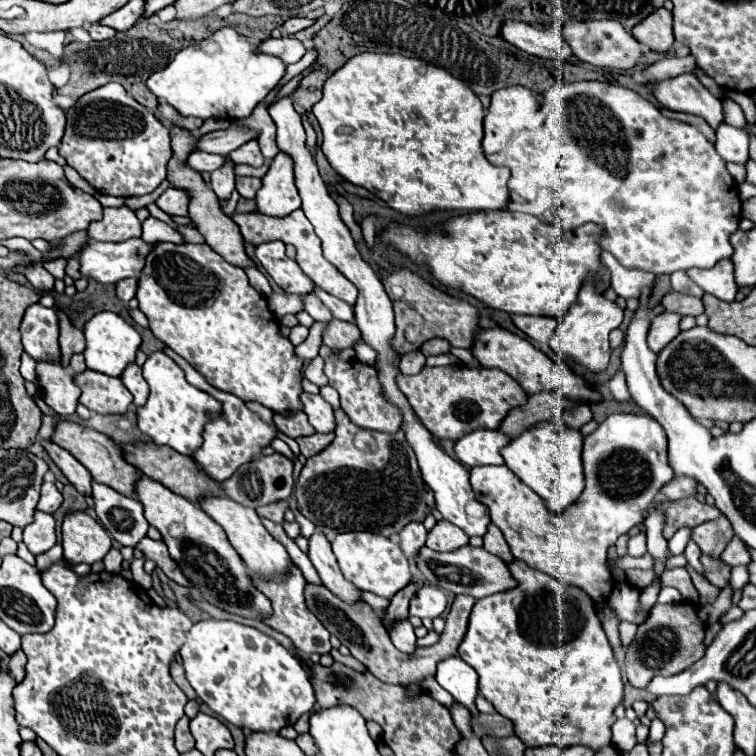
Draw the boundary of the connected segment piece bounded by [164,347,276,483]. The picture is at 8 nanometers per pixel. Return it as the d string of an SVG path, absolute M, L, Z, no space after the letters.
M166 347L164 352L170 355L170 357L182 367L182 371L186 373L186 381L188 381L188 383L192 383L194 387L198 387L200 391L212 395L216 401L222 403L220 415L218 415L218 417L212 417L212 419L206 423L206 429L202 431L204 443L202 443L200 449L196 449L196 451L192 453L192 459L200 465L200 469L204 469L204 473L206 473L210 479L214 479L214 481L218 481L218 483L224 483L226 479L232 477L232 473L234 473L240 465L246 465L246 463L258 459L258 455L262 453L262 449L268 447L268 445L272 443L272 439L276 437L276 429L274 429L274 425L262 421L254 411L250 411L244 401L238 401L236 395L226 393L226 391L220 391L220 389L212 387L210 383L206 383L206 379L204 379L186 359L183 359L180 355L174 355L174 351L169 347Z

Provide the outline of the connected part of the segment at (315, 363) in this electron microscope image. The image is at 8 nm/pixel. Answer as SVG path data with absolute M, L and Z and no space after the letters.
M314 357L314 359L308 363L308 367L306 367L306 371L304 371L304 377L306 377L308 381L312 381L314 385L318 385L318 387L328 385L322 367L324 367L324 359L322 359L322 357Z

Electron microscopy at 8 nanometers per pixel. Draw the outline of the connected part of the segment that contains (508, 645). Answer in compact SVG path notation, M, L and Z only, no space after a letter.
M514 561L510 563L510 571L514 573L514 579L518 581L518 589L510 589L510 593L496 593L496 595L490 595L490 597L482 597L476 601L474 605L474 613L470 615L470 625L464 641L459 646L458 652L461 658L474 667L474 671L478 673L478 691L484 699L488 699L494 709L512 721L514 725L514 735L522 739L522 743L526 747L546 747L546 745L554 745L554 747L572 747L572 745L584 745L584 747L590 747L594 751L602 749L604 745L610 743L610 735L612 735L612 725L616 721L616 715L614 715L614 709L622 703L622 697L624 697L624 685L622 685L622 679L620 679L620 665L616 663L614 655L612 655L612 647L606 639L606 633L602 629L602 623L594 611L594 605L592 605L592 599L578 587L572 587L546 573L540 573L540 571L532 571L530 567L526 567L522 561Z

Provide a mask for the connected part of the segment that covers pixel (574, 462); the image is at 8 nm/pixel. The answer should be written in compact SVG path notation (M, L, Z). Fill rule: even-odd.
M548 421L538 423L534 429L516 437L500 451L500 455L504 457L506 467L534 493L538 493L554 513L564 513L584 489L582 439L584 437L580 431L570 427L564 427L564 431L560 431L554 421Z

